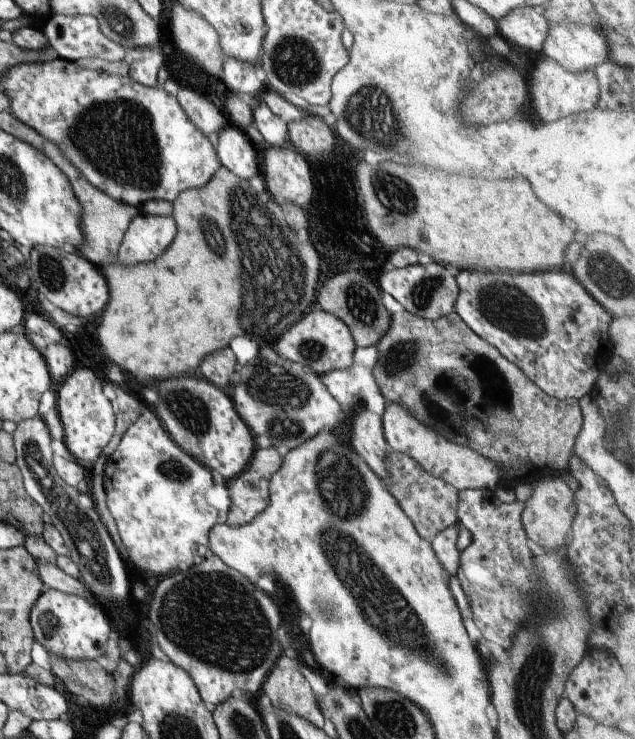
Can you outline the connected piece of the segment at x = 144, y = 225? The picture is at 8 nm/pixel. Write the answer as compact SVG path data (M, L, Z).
M140 211L124 235L117 260L126 265L149 263L172 244L177 233L175 218Z

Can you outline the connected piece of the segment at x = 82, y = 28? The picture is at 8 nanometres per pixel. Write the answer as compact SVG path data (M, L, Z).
M54 15L42 24L43 33L46 35L52 48L56 49L60 59L72 62L86 57L98 57L107 61L122 61L127 48L117 42L111 41L99 27L99 22L90 15L62 16Z

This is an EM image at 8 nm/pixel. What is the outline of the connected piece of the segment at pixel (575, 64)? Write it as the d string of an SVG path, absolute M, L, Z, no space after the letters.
M572 21L548 22L549 33L543 42L543 51L547 57L557 60L569 71L594 69L603 62L610 61L604 33L598 34L596 29L588 24L573 23Z

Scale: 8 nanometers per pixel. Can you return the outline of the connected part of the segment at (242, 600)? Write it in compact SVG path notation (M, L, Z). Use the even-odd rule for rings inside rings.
M207 555L200 564L164 577L156 586L148 608L148 631L152 640L175 665L183 668L194 681L205 705L218 704L232 697L236 690L255 701L267 676L283 654L278 630L282 614L279 603L252 583L247 576L228 567L218 555Z

